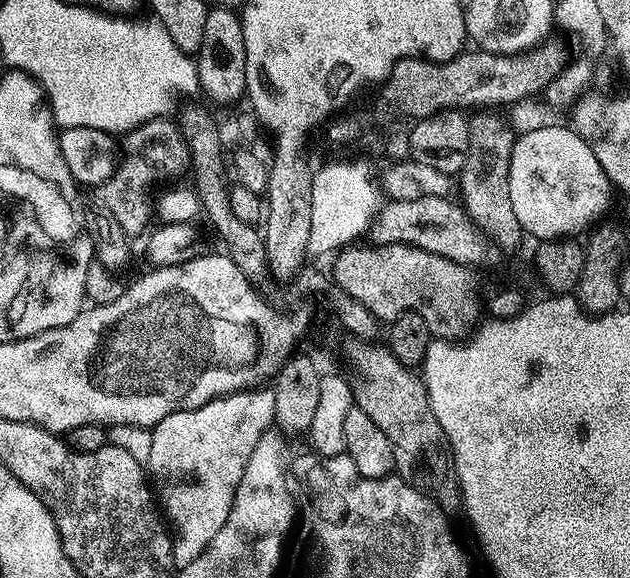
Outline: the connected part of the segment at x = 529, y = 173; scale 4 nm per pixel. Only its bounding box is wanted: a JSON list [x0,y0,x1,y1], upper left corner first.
[509,125,610,242]

